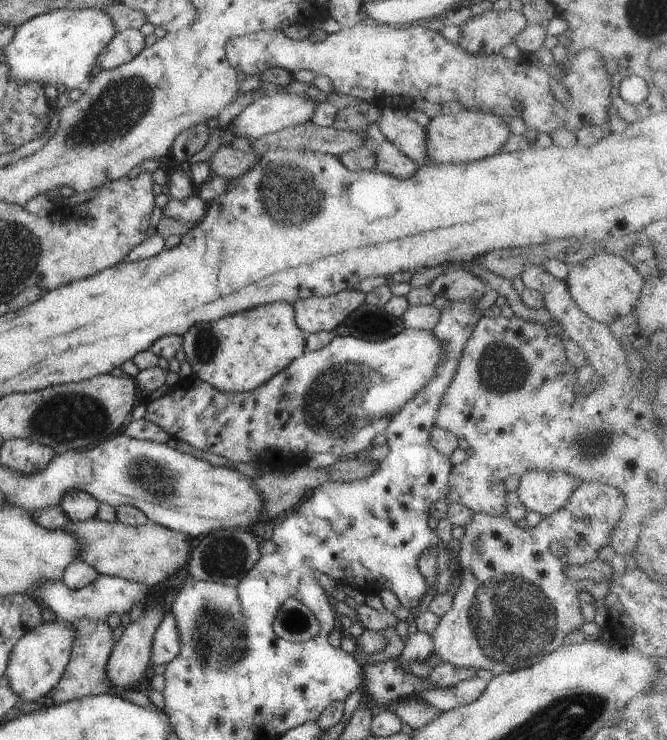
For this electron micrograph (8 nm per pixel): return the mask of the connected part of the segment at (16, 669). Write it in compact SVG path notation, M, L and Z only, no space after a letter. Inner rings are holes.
M42 621L21 636L13 646L4 671L8 688L17 696L18 705L45 697L57 684L69 659L73 632L71 623L59 621Z

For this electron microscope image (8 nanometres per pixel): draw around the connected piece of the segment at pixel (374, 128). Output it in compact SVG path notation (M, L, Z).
M377 122L369 124L363 145L375 153L375 170L384 174L407 179L419 168L407 156L398 152L397 148L385 139L385 136L382 136Z

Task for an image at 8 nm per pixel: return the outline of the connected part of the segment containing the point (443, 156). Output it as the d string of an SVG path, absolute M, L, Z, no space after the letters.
M463 109L457 114L440 114L430 118L426 128L426 152L432 165L471 163L501 151L510 135L505 117Z

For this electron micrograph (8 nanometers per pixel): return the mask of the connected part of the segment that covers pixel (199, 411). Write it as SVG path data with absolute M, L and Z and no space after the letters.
M404 328L398 334L381 341L365 341L354 338L353 336L334 336L334 338L322 348L315 351L306 349L300 356L297 356L286 368L277 372L272 378L261 384L258 388L251 390L251 392L242 391L239 393L227 393L217 391L215 388L209 387L209 384L198 380L193 374L189 376L189 386L179 386L171 392L167 392L161 398L147 402L145 404L145 416L143 419L158 426L162 431L169 435L170 440L182 440L183 443L189 445L189 449L198 449L210 452L211 454L221 456L233 464L268 464L272 470L279 470L285 466L297 466L305 464L305 462L312 456L312 454L330 452L336 459L346 459L352 456L359 456L365 453L371 447L371 439L376 434L381 434L385 426L389 423L390 417L397 413L397 410L405 404L407 400L418 389L424 385L441 361L440 345L432 336L431 331L420 329Z

